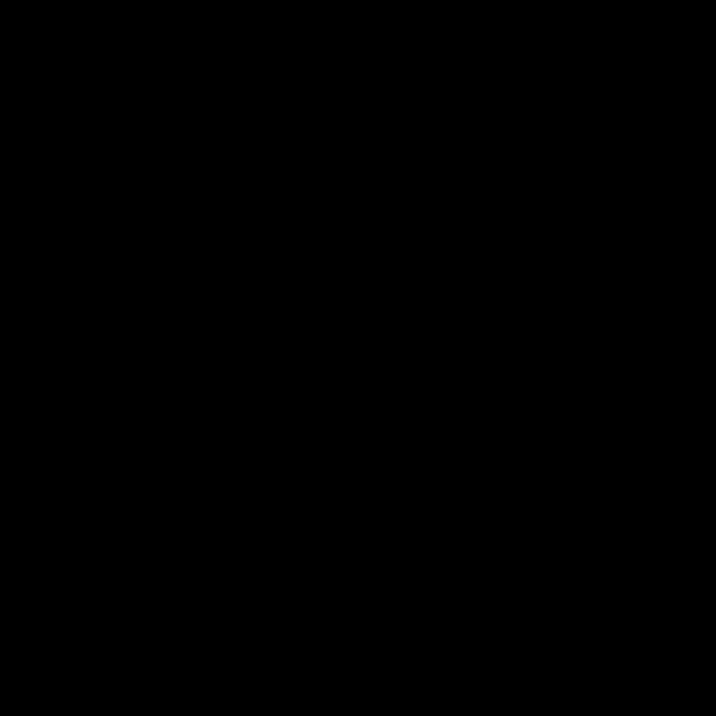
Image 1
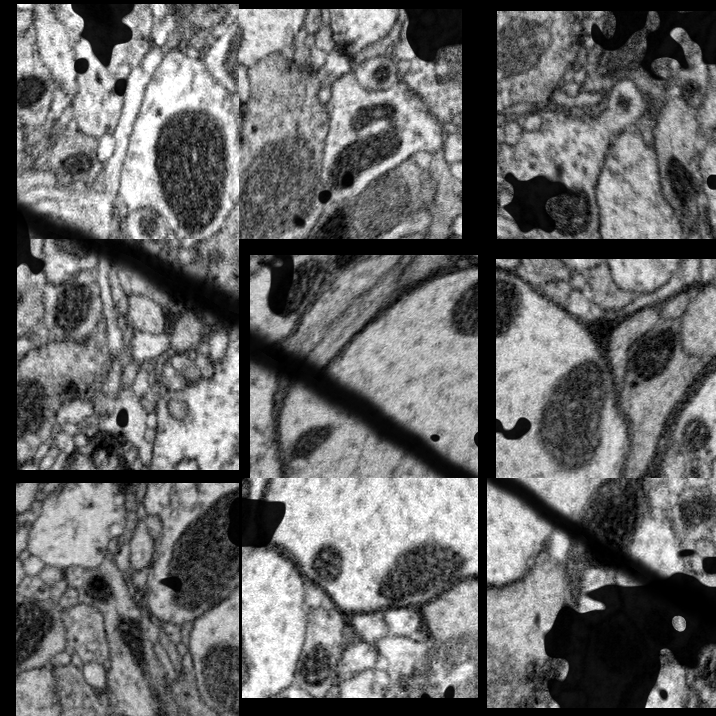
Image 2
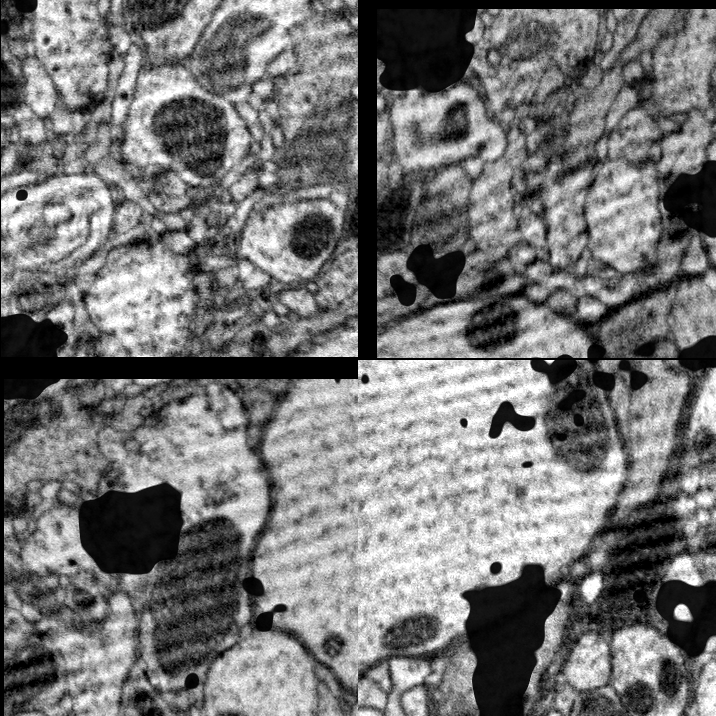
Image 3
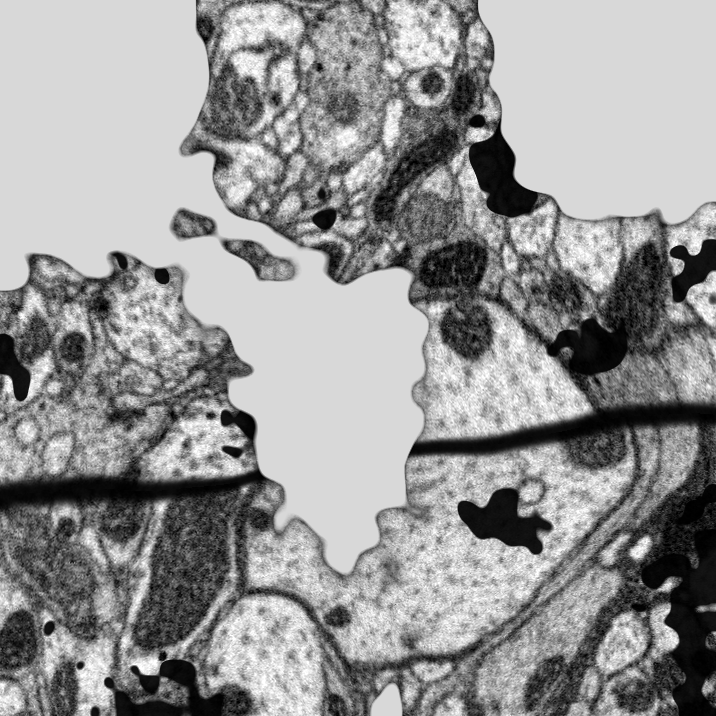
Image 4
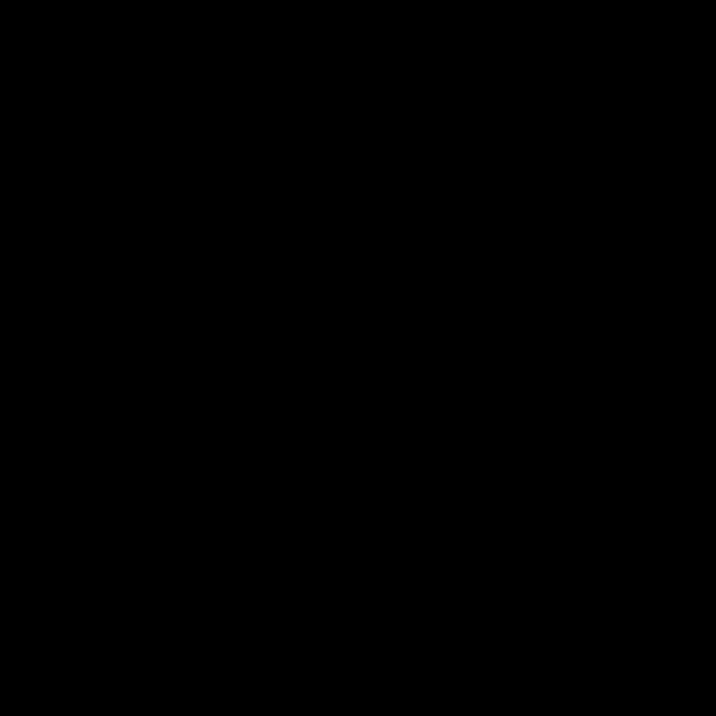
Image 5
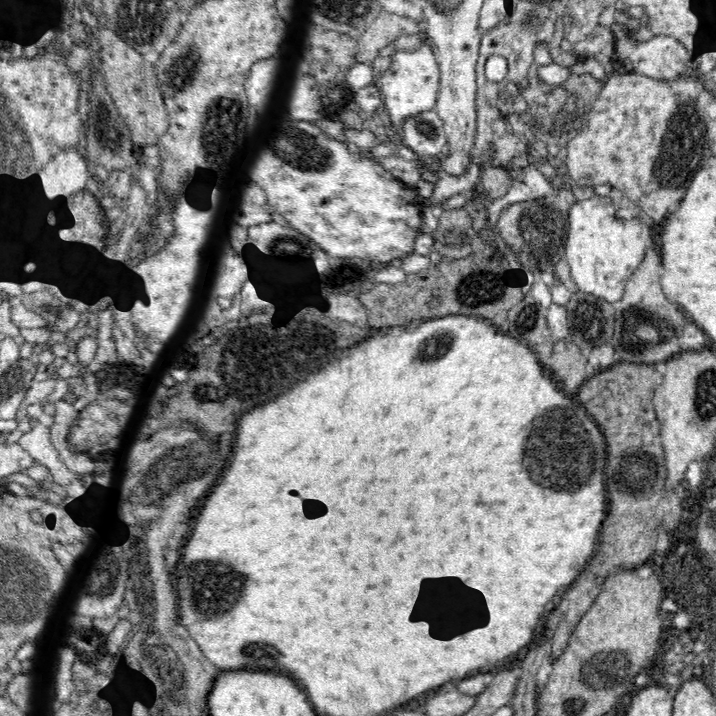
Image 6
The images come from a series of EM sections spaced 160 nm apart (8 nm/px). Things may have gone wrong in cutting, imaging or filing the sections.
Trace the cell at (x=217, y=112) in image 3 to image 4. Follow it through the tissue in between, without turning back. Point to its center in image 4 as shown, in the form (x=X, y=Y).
(x=228, y=172)

